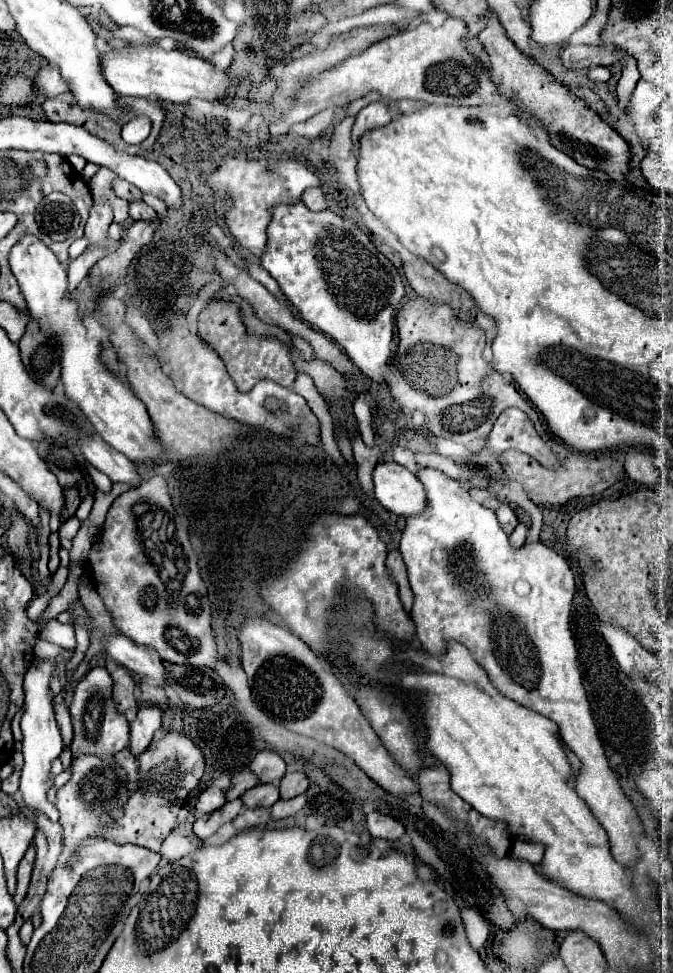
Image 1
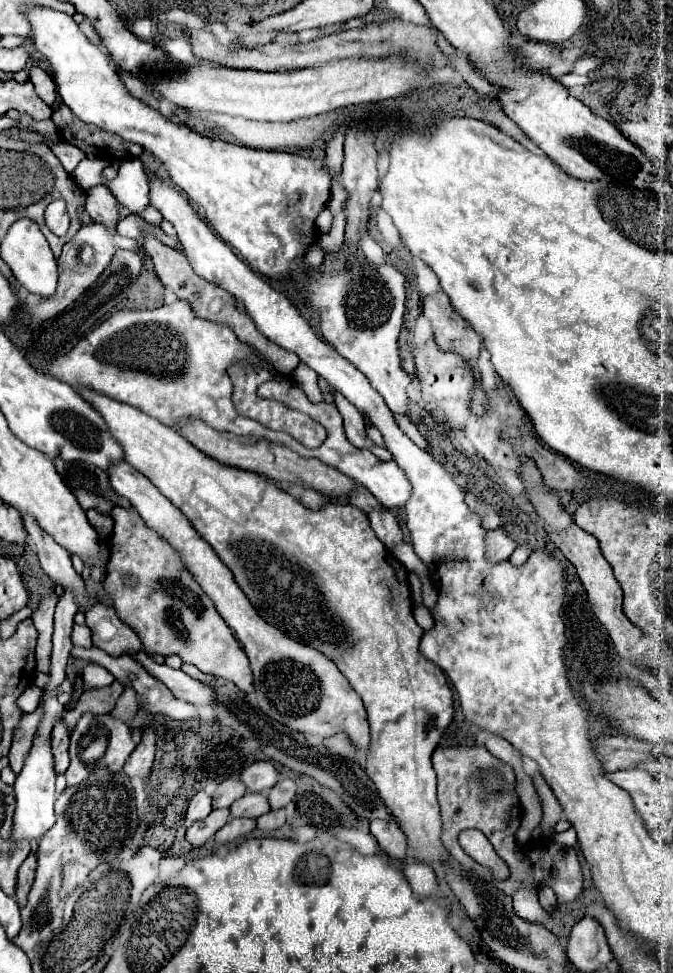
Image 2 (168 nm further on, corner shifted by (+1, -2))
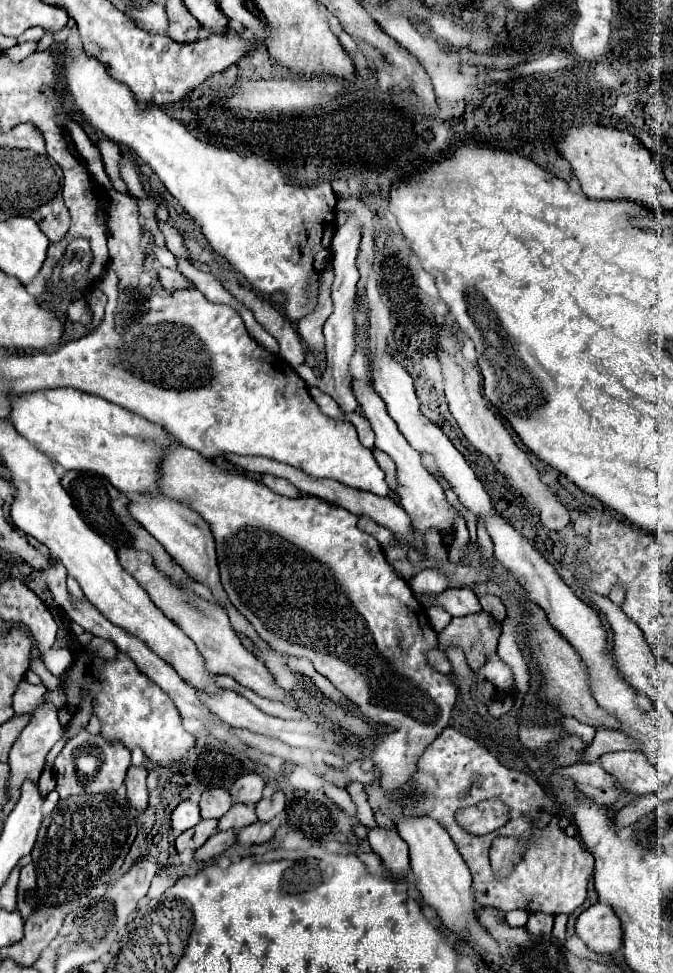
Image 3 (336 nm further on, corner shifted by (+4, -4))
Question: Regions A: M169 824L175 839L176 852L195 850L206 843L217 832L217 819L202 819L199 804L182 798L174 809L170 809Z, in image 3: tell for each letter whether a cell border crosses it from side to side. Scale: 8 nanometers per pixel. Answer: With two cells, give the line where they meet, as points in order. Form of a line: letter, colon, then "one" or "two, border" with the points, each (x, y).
A: two, border (201, 818), (195, 825), (175, 836)

